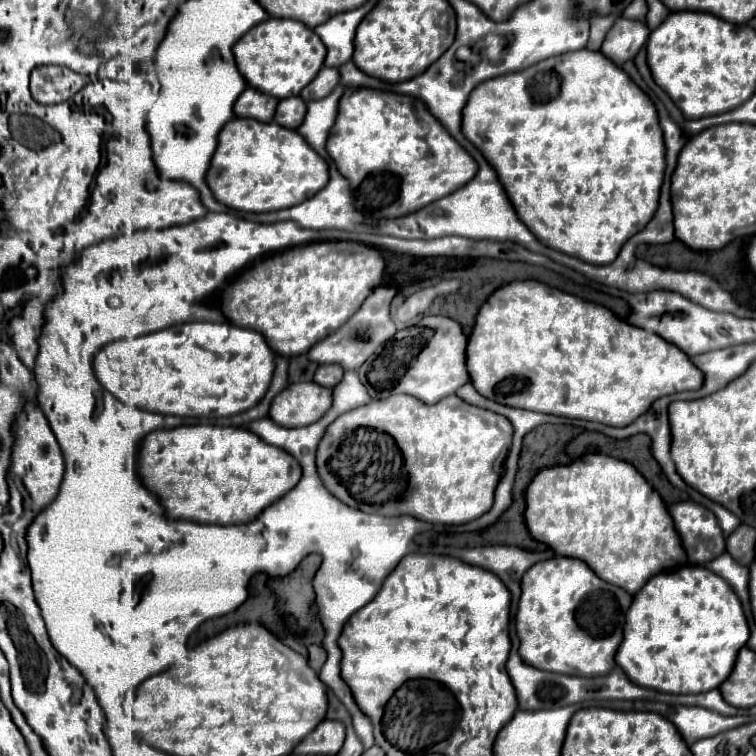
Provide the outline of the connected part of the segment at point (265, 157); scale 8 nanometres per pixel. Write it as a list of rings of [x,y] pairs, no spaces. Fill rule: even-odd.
[[[233,118],[223,126],[205,176],[213,196],[227,208],[241,212],[273,212],[295,206],[295,202],[317,194],[327,180],[327,164],[295,130],[251,118]]]

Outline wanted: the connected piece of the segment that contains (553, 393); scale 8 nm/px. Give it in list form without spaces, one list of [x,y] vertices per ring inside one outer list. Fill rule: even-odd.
[[[537,280],[503,284],[479,308],[467,340],[467,372],[471,384],[475,380],[475,390],[499,404],[563,418],[603,422],[607,426],[631,424],[657,398],[697,390],[703,384],[703,374],[687,362],[687,354],[677,346],[663,342],[657,334],[627,326],[627,322],[599,304],[549,288]]]

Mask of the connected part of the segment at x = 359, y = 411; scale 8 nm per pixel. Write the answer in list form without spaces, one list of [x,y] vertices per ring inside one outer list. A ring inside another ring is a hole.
[[[393,394],[339,416],[327,428],[317,446],[317,472],[333,496],[361,512],[381,516],[407,514],[431,524],[465,524],[491,508],[495,486],[503,474],[503,460],[511,448],[511,436],[513,426],[501,414],[471,406],[457,396],[447,396],[427,406],[407,394]],[[367,428],[389,436],[367,436]]]

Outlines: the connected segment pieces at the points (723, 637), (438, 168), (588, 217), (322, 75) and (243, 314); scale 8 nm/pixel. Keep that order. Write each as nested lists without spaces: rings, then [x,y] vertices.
[[[685,566],[675,572],[663,572],[649,578],[647,584],[633,596],[623,626],[623,642],[615,654],[615,662],[637,686],[667,694],[701,694],[719,688],[719,682],[731,674],[737,652],[747,638],[747,620],[731,586],[705,566]]]
[[[345,88],[339,100],[337,120],[329,130],[327,154],[335,162],[339,174],[349,180],[351,200],[355,208],[371,220],[401,218],[417,212],[427,204],[445,198],[465,186],[477,170],[475,160],[429,114],[421,100],[369,88]]]
[[[577,50],[479,84],[463,110],[461,130],[495,168],[519,220],[535,238],[589,264],[611,264],[621,246],[653,218],[665,172],[657,112],[643,90],[601,52]]]
[[[321,68],[319,74],[313,78],[313,82],[301,90],[301,98],[305,102],[325,98],[327,94],[331,94],[331,90],[337,84],[339,84],[339,72],[337,72],[337,68]]]
[[[317,242],[277,252],[225,288],[223,316],[227,322],[249,328],[267,340],[277,356],[305,354],[315,342],[335,332],[363,304],[363,298],[381,284],[385,262],[381,254],[357,242]]]

